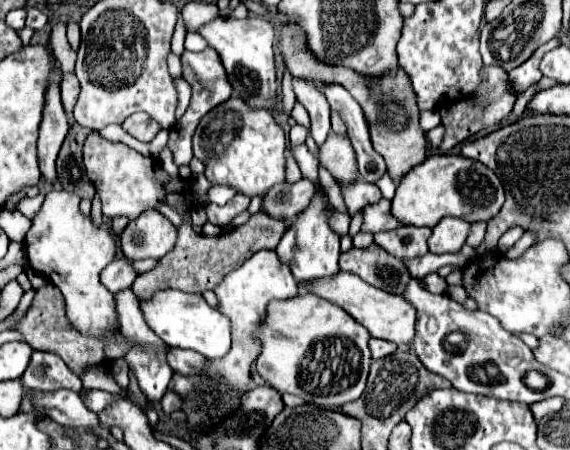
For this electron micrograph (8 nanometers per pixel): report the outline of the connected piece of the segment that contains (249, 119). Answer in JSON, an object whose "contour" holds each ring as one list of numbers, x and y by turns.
{"contour":[[238,95,230,97,226,103,214,107,206,113,194,133,194,157,206,165,206,177,212,185,236,187,248,197,264,195,270,187,284,181,284,161,286,161,286,135,284,129,274,121,266,109,252,109]]}

